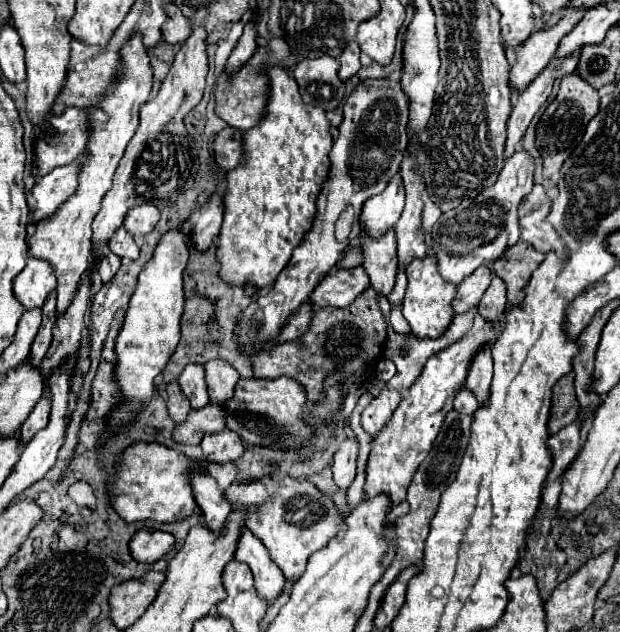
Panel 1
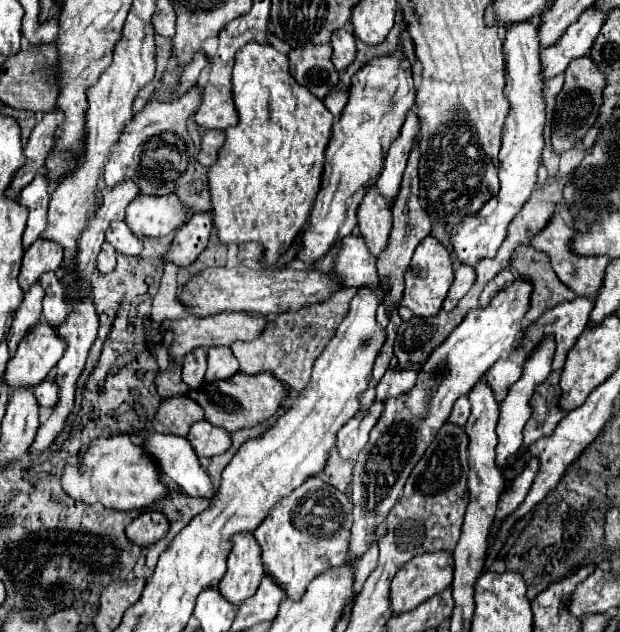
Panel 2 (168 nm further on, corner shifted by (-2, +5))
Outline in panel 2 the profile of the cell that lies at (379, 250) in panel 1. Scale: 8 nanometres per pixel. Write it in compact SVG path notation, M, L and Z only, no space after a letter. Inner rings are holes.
M377 187L367 189L357 209L357 221L367 247L379 257L379 253L387 247L387 239L391 233L391 209Z

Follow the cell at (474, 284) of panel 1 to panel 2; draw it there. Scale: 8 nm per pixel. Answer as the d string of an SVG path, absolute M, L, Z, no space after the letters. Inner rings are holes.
M459 265L455 271L455 281L443 301L443 311L451 311L457 305L457 301L471 289L473 283L475 283L475 269L467 265Z

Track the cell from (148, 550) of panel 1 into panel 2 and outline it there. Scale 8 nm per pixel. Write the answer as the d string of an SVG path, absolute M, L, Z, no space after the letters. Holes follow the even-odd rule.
M159 511L141 513L125 529L127 537L137 545L151 545L151 543L159 541L161 537L165 537L167 531L169 531L169 521Z

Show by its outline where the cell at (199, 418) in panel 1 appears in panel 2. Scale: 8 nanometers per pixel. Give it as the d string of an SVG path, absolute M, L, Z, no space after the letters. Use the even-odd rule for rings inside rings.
M167 397L161 401L151 425L157 433L171 433L185 437L187 429L203 419L203 409L189 397Z

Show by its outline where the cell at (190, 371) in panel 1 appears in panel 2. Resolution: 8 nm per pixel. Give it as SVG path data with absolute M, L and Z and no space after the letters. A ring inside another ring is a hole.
M199 347L199 349L193 349L191 353L185 355L183 359L183 381L195 389L203 383L203 377L205 377L205 369L207 369L207 349L205 347Z

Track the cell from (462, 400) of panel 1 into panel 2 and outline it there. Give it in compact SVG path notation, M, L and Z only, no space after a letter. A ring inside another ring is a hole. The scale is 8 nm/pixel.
M463 395L455 405L453 405L453 411L449 415L449 423L457 425L457 427L463 427L469 419L469 413L471 413L471 405L469 405L469 399Z

